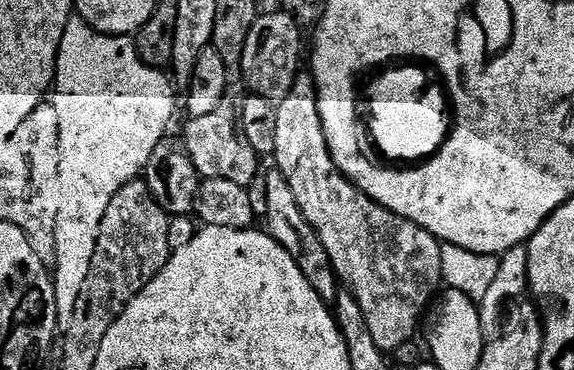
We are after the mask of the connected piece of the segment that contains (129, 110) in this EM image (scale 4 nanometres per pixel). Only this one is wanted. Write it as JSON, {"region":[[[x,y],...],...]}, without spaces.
{"region":[[[78,16],[72,17],[70,24],[65,28],[65,36],[59,45],[59,55],[55,61],[55,81],[53,83],[53,98],[55,94],[53,108],[59,114],[59,159],[61,160],[61,212],[57,212],[57,250],[53,263],[53,281],[55,283],[55,295],[57,296],[60,327],[66,328],[73,324],[73,316],[77,312],[77,304],[81,300],[85,280],[89,280],[89,270],[93,268],[93,258],[97,252],[99,233],[105,220],[105,214],[109,212],[109,204],[117,196],[117,192],[121,192],[121,188],[125,188],[125,184],[136,181],[146,171],[157,144],[161,144],[168,137],[167,129],[170,128],[171,117],[175,114],[175,94],[171,91],[170,80],[163,74],[166,73],[162,69],[148,66],[139,57],[138,45],[130,37],[99,34]]]}

